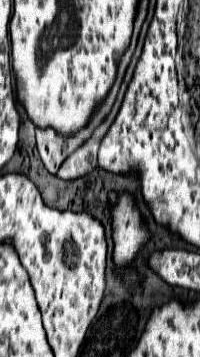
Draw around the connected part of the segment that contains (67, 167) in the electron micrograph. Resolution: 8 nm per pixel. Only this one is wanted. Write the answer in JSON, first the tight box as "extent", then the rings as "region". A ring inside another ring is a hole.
{"extent":[58,121,110,181],"region":[[[106,121],[104,125],[100,125],[96,129],[96,133],[92,135],[92,139],[88,143],[84,143],[80,149],[76,149],[76,153],[72,153],[72,157],[68,157],[68,161],[64,161],[64,165],[58,171],[58,177],[64,181],[72,181],[78,177],[88,175],[94,167],[96,167],[96,157],[98,157],[98,147],[102,143],[102,137],[106,135],[110,127],[110,121]]]}

